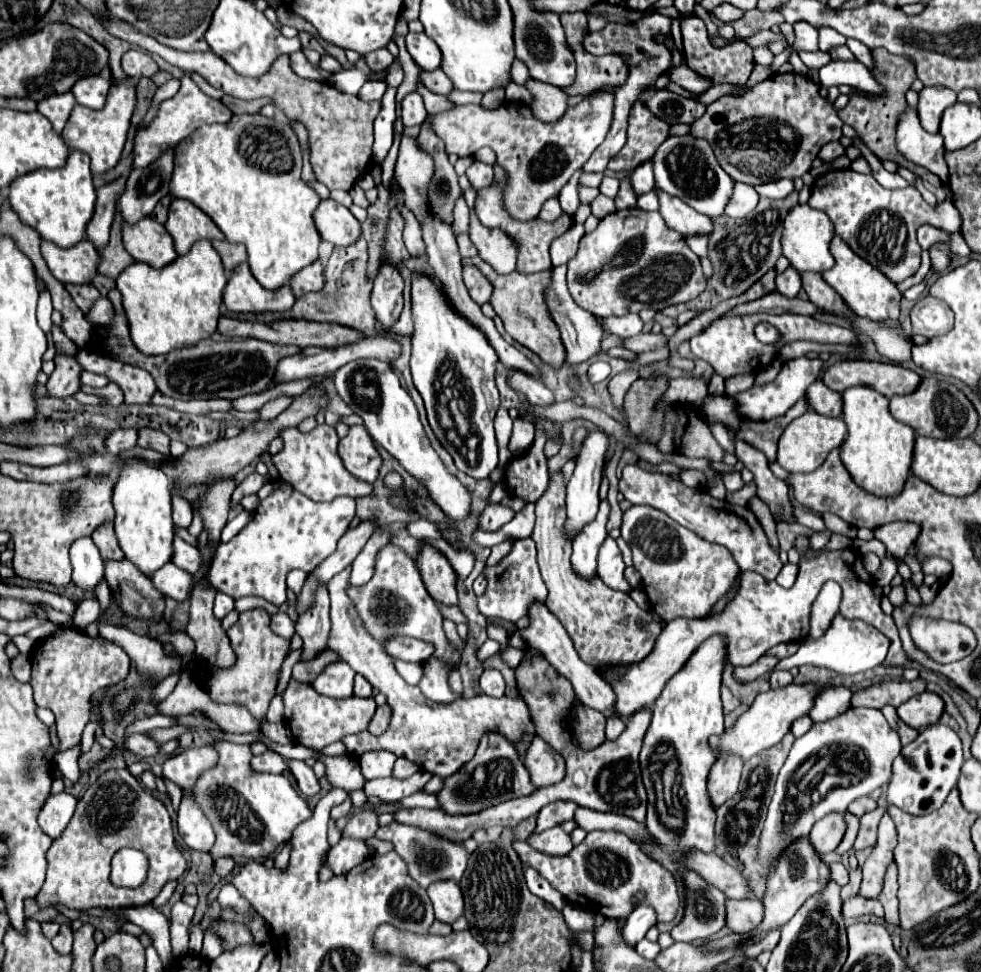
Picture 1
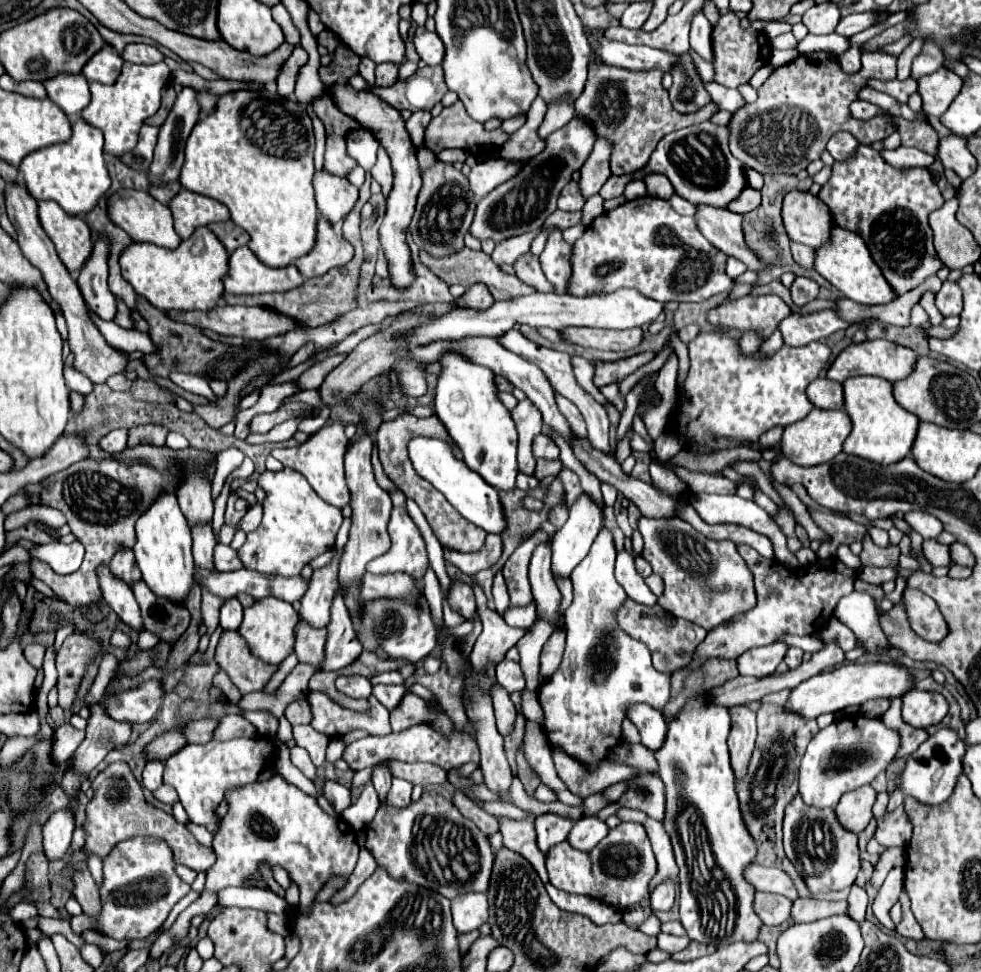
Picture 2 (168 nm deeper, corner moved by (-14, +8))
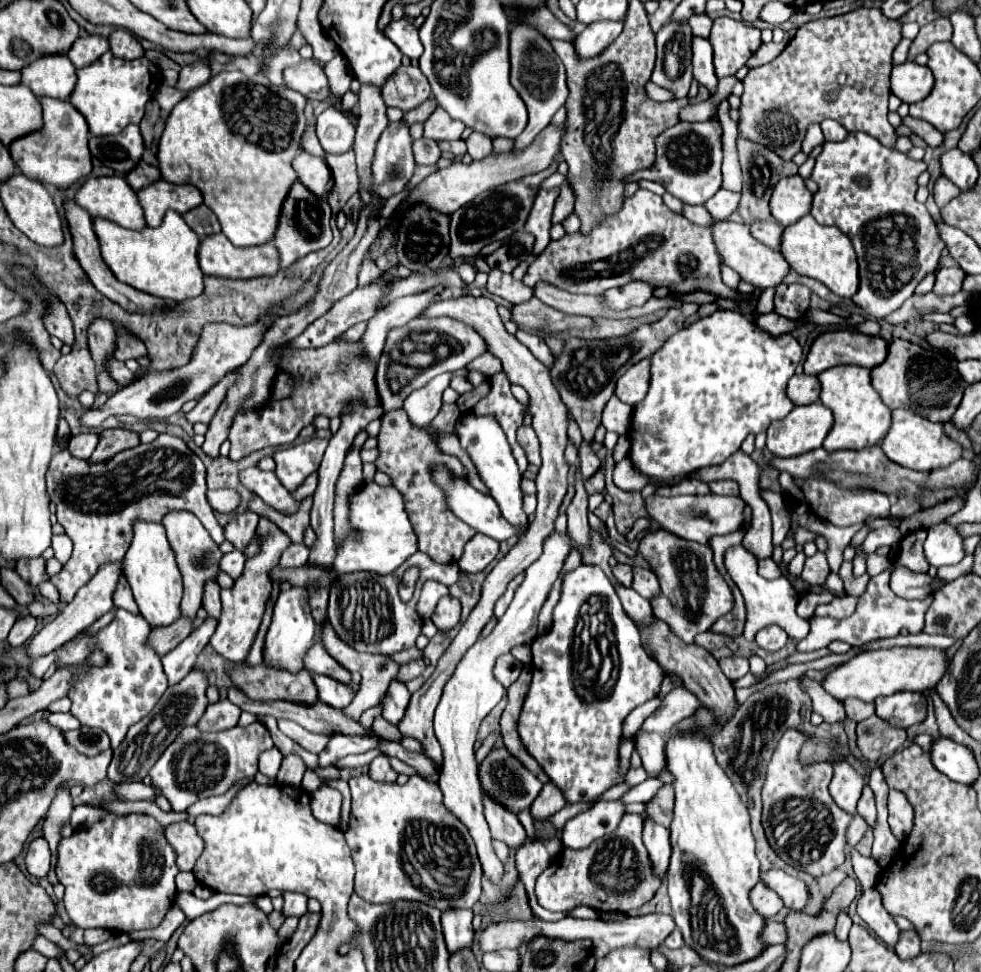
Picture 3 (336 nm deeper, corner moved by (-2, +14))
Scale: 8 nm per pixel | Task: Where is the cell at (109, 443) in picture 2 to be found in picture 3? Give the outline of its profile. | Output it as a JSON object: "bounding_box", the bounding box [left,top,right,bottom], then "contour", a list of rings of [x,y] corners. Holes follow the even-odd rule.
{"bounding_box":[67,432,99,460],"contour":[[[91,432],[77,434],[77,436],[73,436],[73,438],[69,440],[67,450],[71,452],[71,456],[75,456],[75,458],[79,458],[79,460],[87,460],[87,458],[93,454],[93,450],[95,450],[97,440],[99,440],[99,436],[91,434]]]}

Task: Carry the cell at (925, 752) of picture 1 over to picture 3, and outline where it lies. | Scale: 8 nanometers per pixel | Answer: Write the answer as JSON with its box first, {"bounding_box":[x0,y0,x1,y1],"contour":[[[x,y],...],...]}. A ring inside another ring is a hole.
{"bounding_box":[847,816,869,846],"contour":[[[855,816],[853,822],[851,822],[851,826],[847,828],[847,846],[855,846],[863,838],[863,834],[867,832],[867,828],[869,826],[863,822],[863,818]]]}

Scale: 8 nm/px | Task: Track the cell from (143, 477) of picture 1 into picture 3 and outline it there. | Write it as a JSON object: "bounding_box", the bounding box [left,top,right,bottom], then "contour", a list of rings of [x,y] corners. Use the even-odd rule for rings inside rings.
{"bounding_box":[123,522,183,628],"contour":[[[155,522],[135,524],[135,536],[125,554],[123,564],[127,572],[127,582],[133,590],[133,598],[139,606],[139,614],[149,622],[151,628],[169,626],[181,618],[181,610],[179,610],[179,602],[183,594],[181,574],[175,562],[175,554],[167,542],[165,528],[161,524],[155,524]]]}

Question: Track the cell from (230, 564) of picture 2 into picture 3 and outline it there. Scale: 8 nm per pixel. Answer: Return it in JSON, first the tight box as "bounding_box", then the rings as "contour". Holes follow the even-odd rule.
{"bounding_box":[219,550,245,580],"contour":[[[233,550],[233,552],[225,554],[225,556],[223,556],[223,560],[221,560],[219,564],[221,564],[221,570],[223,570],[225,574],[229,574],[233,580],[237,580],[237,578],[243,574],[245,556],[243,556],[243,552]]]}

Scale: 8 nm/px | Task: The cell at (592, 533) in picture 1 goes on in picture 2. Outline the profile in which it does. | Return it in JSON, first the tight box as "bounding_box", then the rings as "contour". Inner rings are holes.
{"bounding_box":[541,528,671,766],"contour":[[[603,528],[593,546],[591,552],[585,556],[579,566],[571,572],[573,582],[573,604],[567,608],[567,648],[563,654],[563,662],[559,670],[541,686],[541,706],[545,712],[545,732],[553,746],[563,748],[573,758],[593,766],[595,762],[603,760],[607,750],[619,744],[621,740],[621,722],[625,718],[625,708],[629,704],[645,702],[653,708],[663,708],[665,702],[671,696],[671,684],[669,674],[661,674],[651,664],[651,652],[645,644],[633,640],[629,634],[625,634],[619,626],[615,626],[613,612],[623,604],[625,590],[619,586],[619,582],[613,576],[613,564],[615,564],[615,544],[613,536],[607,528]]]}

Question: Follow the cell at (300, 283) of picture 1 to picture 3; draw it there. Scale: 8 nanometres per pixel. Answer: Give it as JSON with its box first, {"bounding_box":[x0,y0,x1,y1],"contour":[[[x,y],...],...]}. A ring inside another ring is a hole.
{"bounding_box":[275,180,331,268],"contour":[[[295,180],[291,184],[291,192],[287,194],[287,200],[283,202],[283,216],[279,216],[279,232],[275,232],[275,248],[281,256],[281,268],[291,266],[297,258],[307,256],[309,252],[321,250],[331,244],[331,208],[327,204],[327,198],[315,196],[309,192],[309,188],[303,186],[303,182]]]}

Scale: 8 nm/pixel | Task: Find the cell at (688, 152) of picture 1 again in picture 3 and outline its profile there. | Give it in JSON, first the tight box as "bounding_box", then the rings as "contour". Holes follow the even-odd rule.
{"bounding_box":[627,122,721,204],"contour":[[[679,122],[667,128],[657,138],[657,162],[653,168],[639,170],[627,178],[633,180],[653,180],[667,188],[669,194],[679,198],[683,204],[705,204],[721,188],[721,128],[717,122]]]}

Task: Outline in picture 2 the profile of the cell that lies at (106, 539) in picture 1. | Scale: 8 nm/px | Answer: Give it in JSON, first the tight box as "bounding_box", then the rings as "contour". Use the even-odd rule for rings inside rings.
{"bounding_box":[111,548,141,584],"contour":[[[119,548],[115,552],[115,558],[111,558],[111,572],[119,578],[123,578],[127,584],[133,584],[141,578],[139,574],[139,568],[137,568],[137,562],[135,562],[135,556],[133,556],[133,550],[125,550],[125,548]]]}

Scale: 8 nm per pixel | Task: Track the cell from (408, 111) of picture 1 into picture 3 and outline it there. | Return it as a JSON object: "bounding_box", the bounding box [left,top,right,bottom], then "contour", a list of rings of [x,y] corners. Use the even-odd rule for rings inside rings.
{"bounding_box":[371,122,413,200],"contour":[[[391,122],[381,134],[371,164],[371,194],[385,200],[399,194],[413,176],[413,138],[403,122]]]}

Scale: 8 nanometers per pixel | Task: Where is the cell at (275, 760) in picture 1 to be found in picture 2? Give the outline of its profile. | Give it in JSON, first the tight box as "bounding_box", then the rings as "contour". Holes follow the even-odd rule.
{"bounding_box":[291,746,315,780],"contour":[[[293,746],[293,748],[291,748],[291,762],[293,762],[293,766],[297,766],[309,780],[315,778],[315,766],[313,766],[313,762],[309,760],[309,754],[307,754],[305,748]]]}

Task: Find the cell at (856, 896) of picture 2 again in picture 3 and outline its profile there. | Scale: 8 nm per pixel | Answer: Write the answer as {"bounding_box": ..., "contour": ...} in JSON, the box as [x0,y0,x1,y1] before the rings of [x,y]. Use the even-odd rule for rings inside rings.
{"bounding_box":[835,912,851,940],"contour":[[[841,912],[839,918],[837,918],[837,926],[835,926],[835,936],[839,936],[839,940],[847,940],[849,936],[849,930],[851,930],[851,918],[847,916],[847,912]]]}

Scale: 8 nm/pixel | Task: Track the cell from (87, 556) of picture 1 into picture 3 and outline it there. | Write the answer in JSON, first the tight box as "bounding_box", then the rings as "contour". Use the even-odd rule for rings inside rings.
{"bounding_box":[57,608,169,748],"contour":[[[117,608],[117,616],[109,626],[97,630],[95,634],[87,634],[83,630],[57,650],[57,670],[67,666],[77,670],[67,692],[67,698],[71,700],[71,714],[83,726],[103,730],[111,738],[111,748],[117,748],[123,742],[129,726],[151,714],[153,706],[169,688],[161,658],[151,646],[147,646],[149,632],[151,628],[141,616],[133,616],[131,612]],[[95,650],[107,656],[103,666],[89,664],[89,656]]]}

